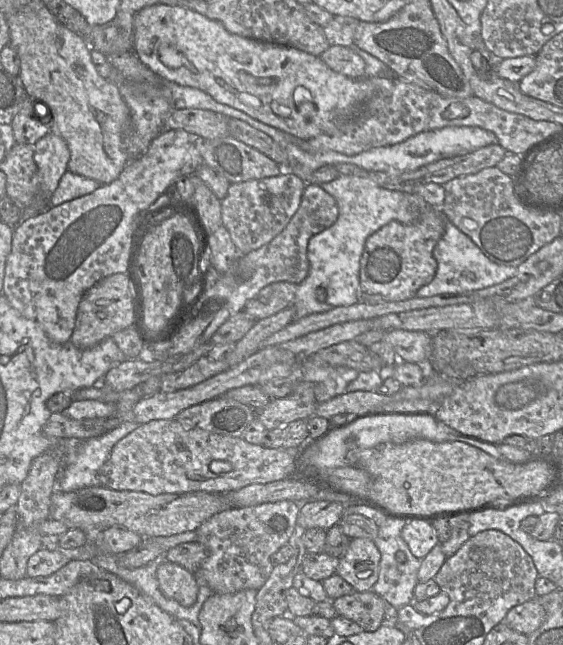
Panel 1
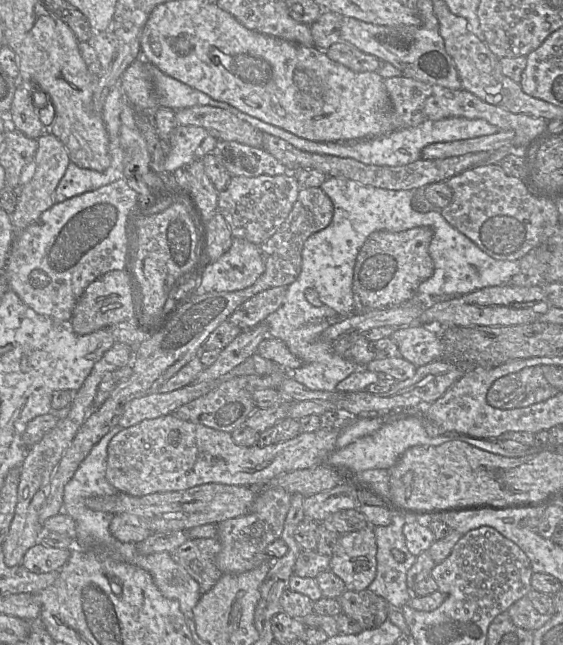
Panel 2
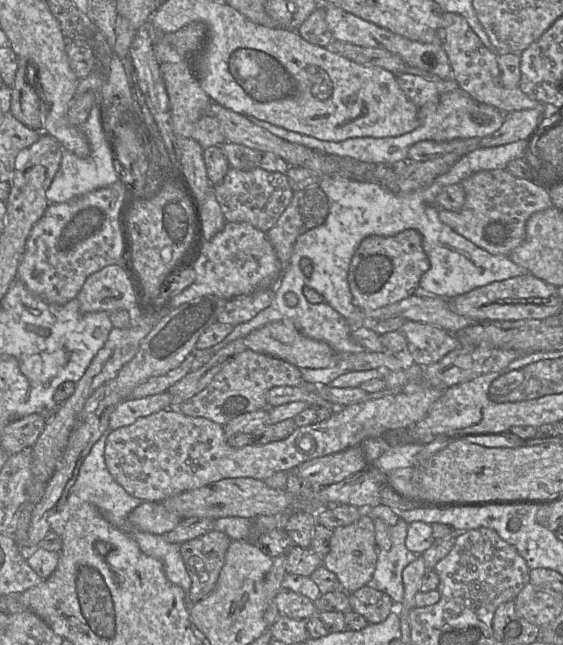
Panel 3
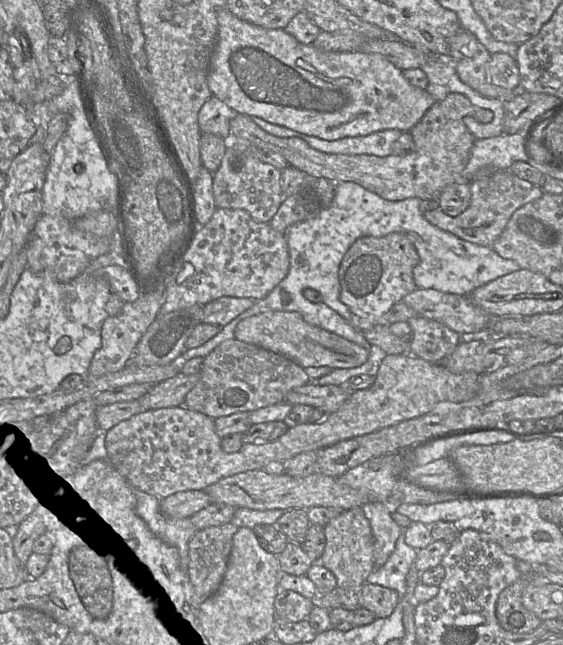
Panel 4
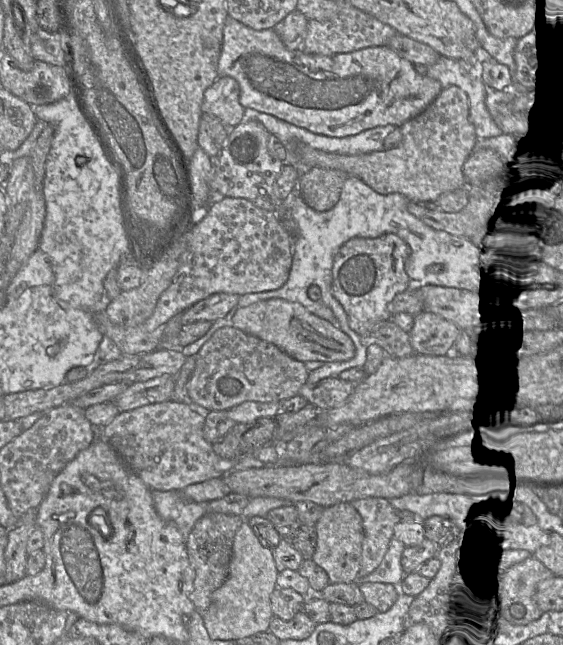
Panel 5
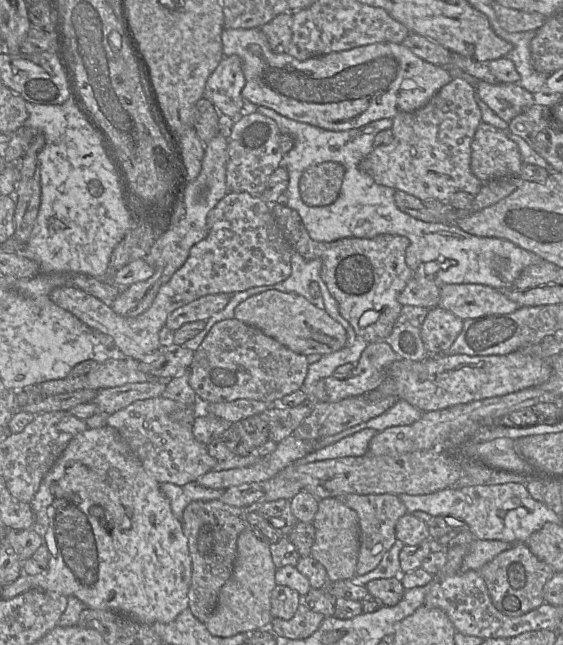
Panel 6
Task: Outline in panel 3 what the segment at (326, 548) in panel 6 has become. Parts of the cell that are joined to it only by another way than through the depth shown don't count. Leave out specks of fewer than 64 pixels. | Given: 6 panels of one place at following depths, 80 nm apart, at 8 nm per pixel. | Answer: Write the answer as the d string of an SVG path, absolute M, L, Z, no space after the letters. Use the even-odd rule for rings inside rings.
M363 514L355 523L333 530L330 551L323 557L323 566L337 576L341 589L349 594L368 584L375 571L377 559L374 524L369 515Z

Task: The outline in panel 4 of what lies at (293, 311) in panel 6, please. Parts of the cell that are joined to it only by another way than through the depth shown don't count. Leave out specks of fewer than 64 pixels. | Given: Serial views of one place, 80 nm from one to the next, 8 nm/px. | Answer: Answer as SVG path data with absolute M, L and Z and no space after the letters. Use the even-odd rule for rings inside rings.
M268 311L240 321L235 338L287 357L302 368L328 366L349 369L361 366L369 351L335 333L307 323L297 312Z

